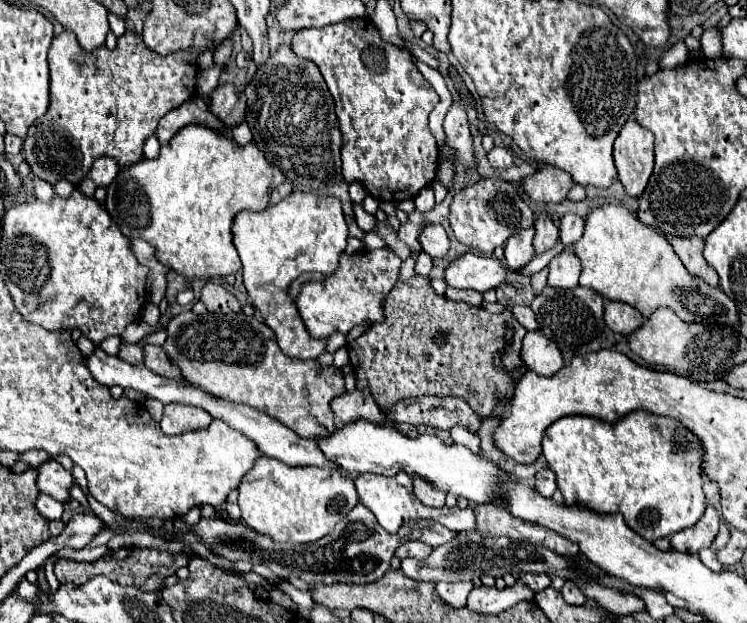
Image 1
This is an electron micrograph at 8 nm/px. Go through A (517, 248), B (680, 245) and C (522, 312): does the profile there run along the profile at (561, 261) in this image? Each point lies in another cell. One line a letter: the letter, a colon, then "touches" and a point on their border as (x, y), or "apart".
A: apart
B: apart
C: apart

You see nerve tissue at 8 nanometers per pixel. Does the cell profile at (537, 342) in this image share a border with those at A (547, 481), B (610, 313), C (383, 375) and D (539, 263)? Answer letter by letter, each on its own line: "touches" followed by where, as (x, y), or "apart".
A: apart
B: apart
C: touches (520, 348)
D: apart

